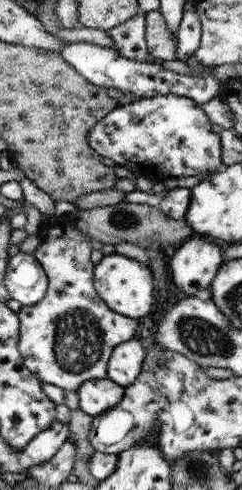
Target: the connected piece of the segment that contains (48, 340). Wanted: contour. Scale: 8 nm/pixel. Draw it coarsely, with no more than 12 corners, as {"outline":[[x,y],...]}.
{"outline":[[46,221],[18,351],[44,383],[105,379],[140,319],[94,289],[91,239]]}

